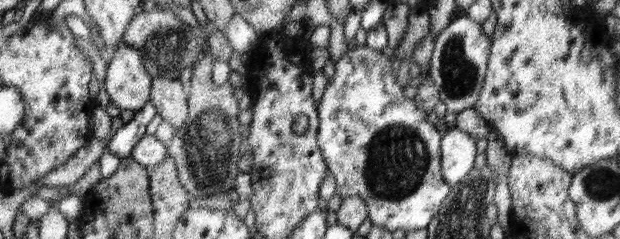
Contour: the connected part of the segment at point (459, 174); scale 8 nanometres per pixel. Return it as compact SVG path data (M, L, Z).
M458 128L448 129L441 137L441 171L446 182L455 185L473 169L476 141Z

